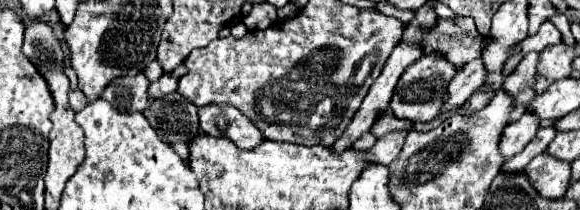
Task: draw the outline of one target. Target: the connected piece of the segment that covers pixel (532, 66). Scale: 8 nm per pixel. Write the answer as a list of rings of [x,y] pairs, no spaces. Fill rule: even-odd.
[[[530,52],[516,66],[514,72],[510,72],[504,80],[504,90],[512,92],[512,96],[516,96],[516,108],[512,112],[512,122],[518,120],[526,110],[528,104],[536,98],[536,66],[538,66],[539,54]]]

